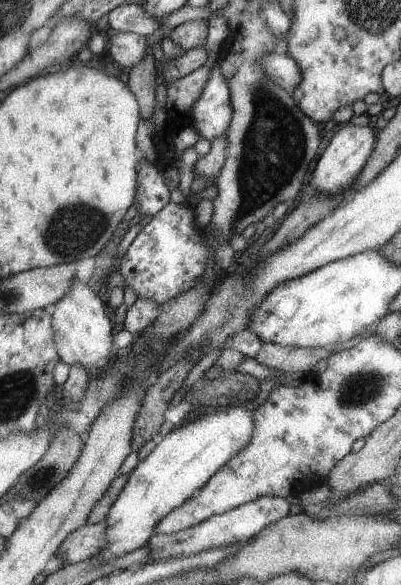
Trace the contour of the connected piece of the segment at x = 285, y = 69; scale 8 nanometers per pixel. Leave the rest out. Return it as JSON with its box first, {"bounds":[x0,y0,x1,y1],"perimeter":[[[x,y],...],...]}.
{"bounds":[260,53,302,92],"perimeter":[[[268,53],[260,63],[266,68],[266,73],[287,92],[291,92],[302,79],[301,71],[295,60],[284,53]]]}

